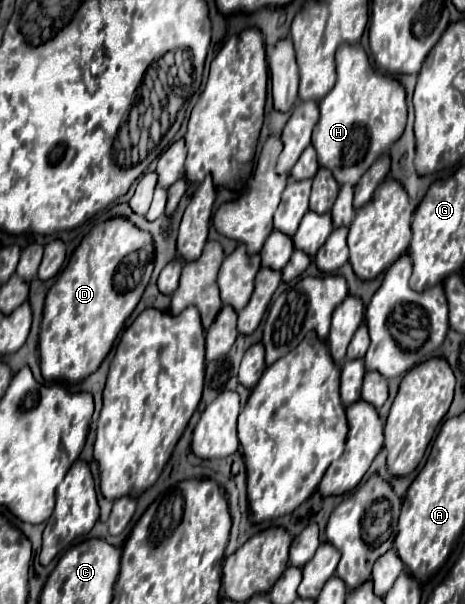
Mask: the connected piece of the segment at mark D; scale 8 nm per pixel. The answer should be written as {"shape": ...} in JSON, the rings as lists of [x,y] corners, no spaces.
{"shape":[[[114,217],[92,227],[92,231],[76,247],[68,265],[64,267],[64,271],[60,273],[60,277],[46,295],[44,319],[40,327],[40,367],[46,381],[66,379],[78,383],[98,369],[98,365],[112,349],[118,333],[122,331],[124,321],[138,305],[150,281],[152,269],[154,269],[154,241],[150,233],[138,229],[124,217]]]}

